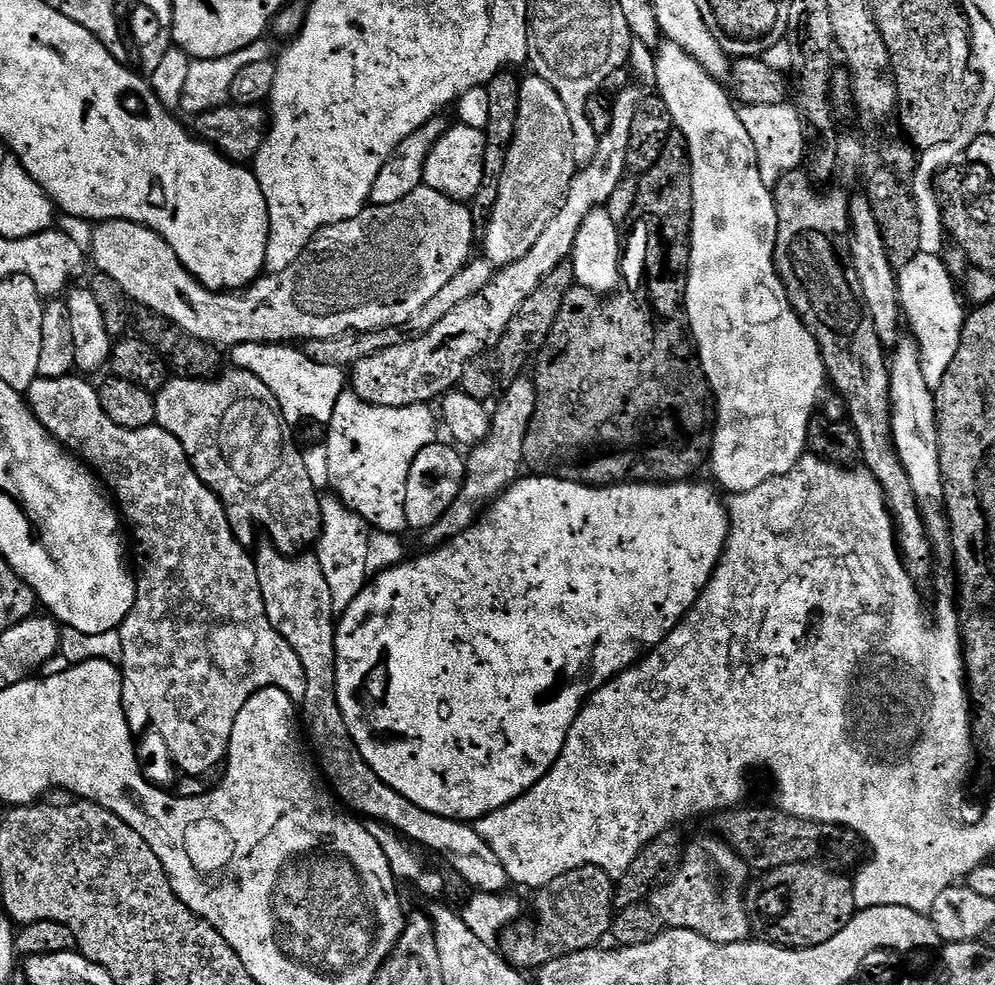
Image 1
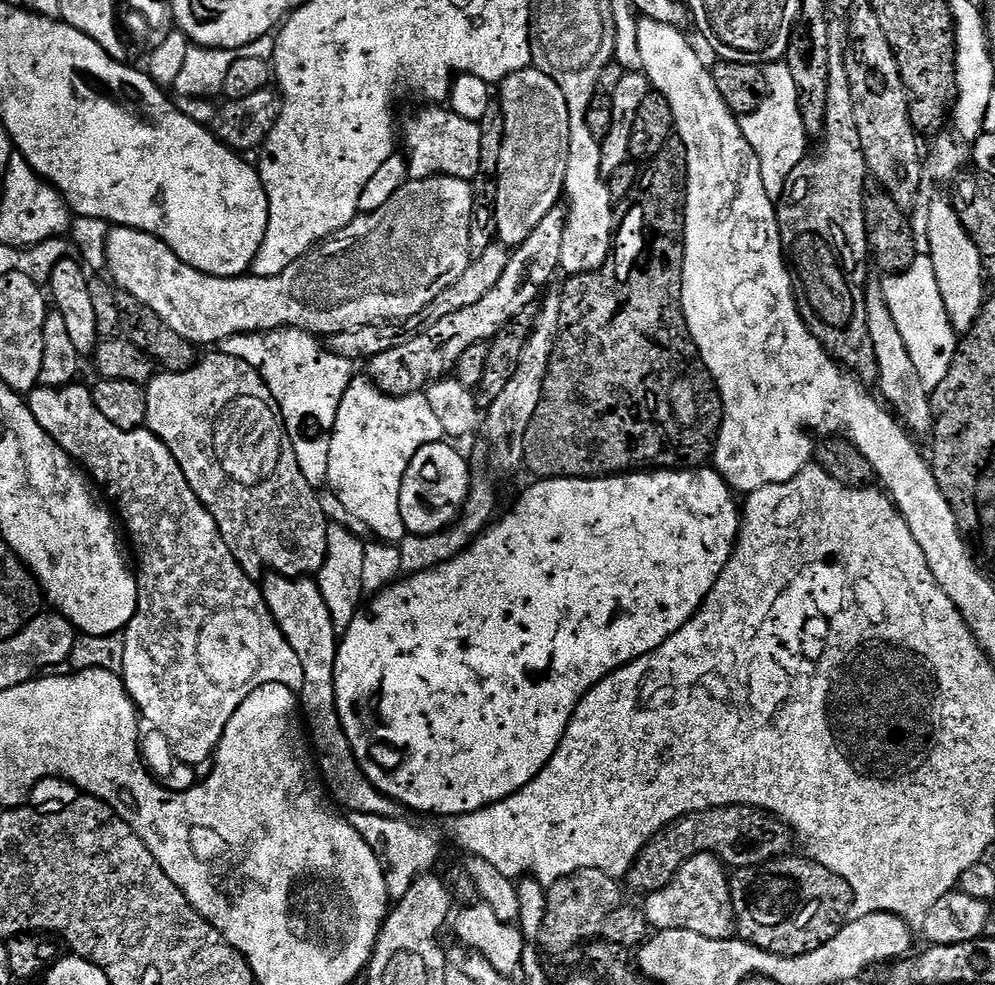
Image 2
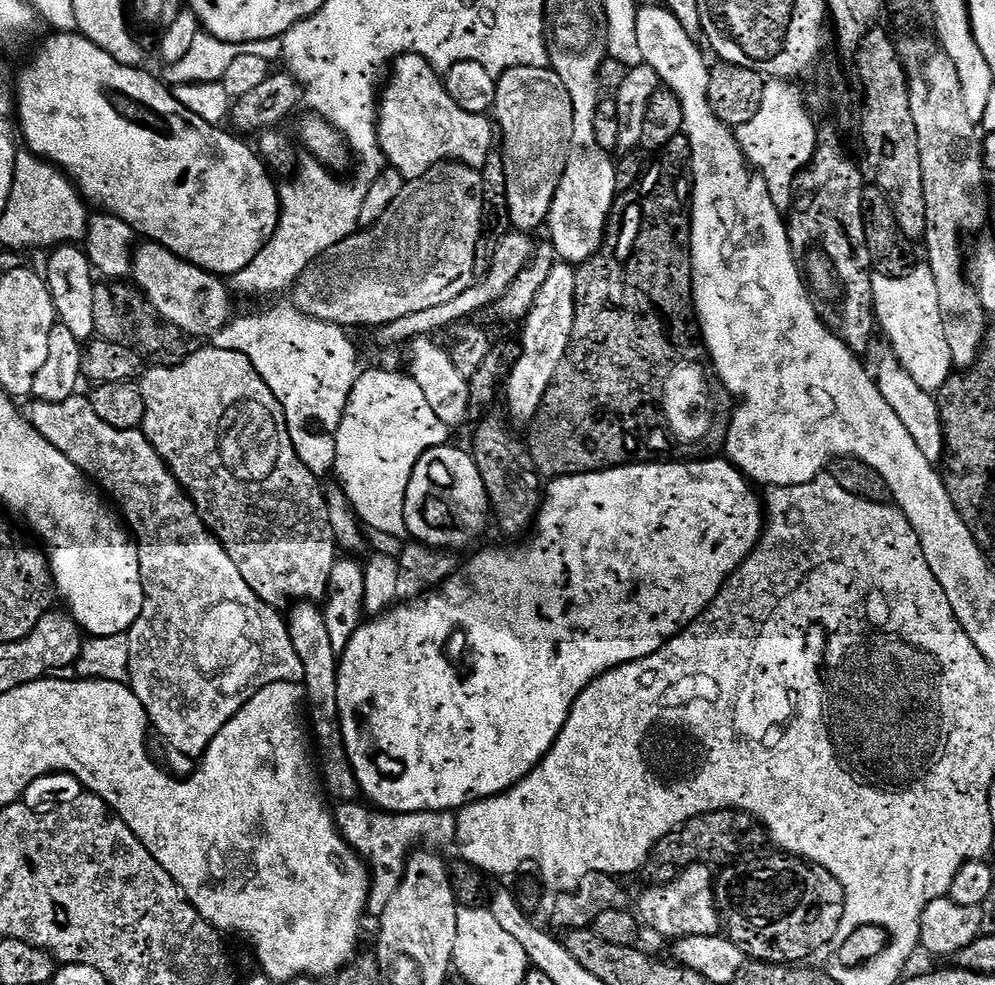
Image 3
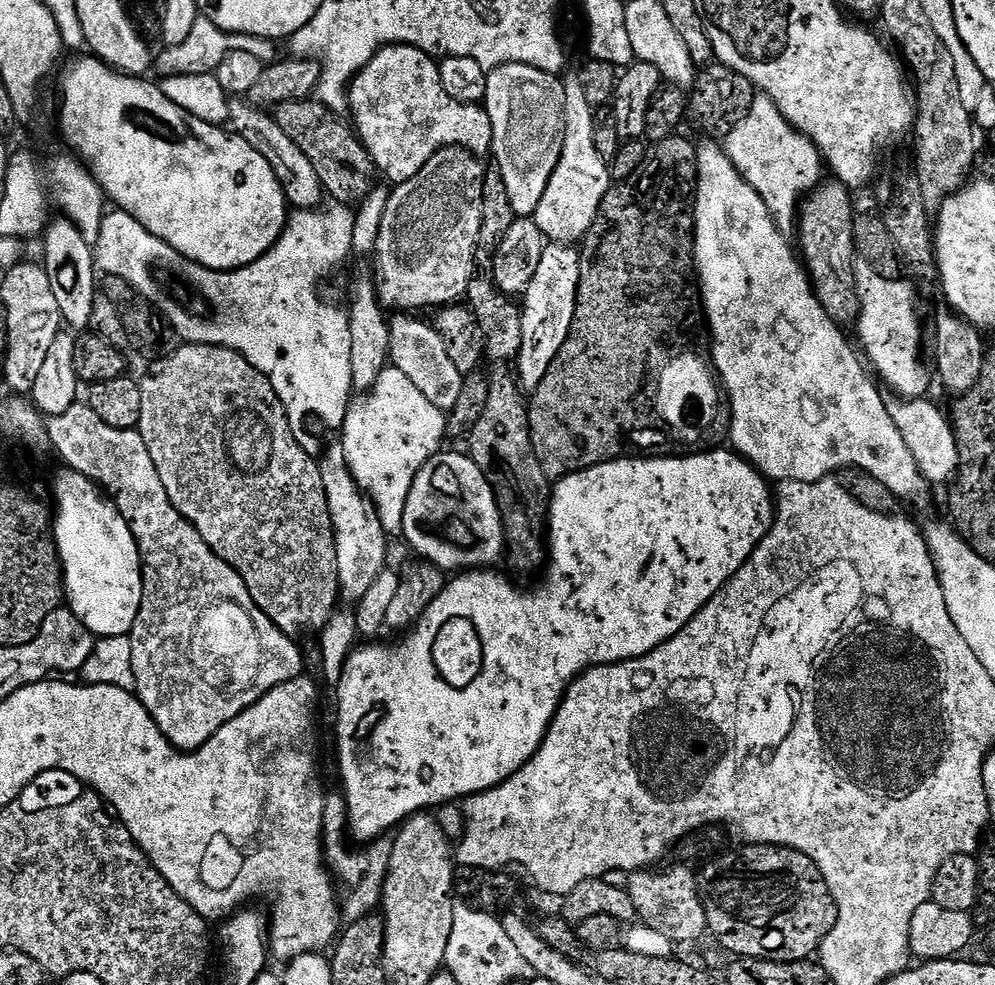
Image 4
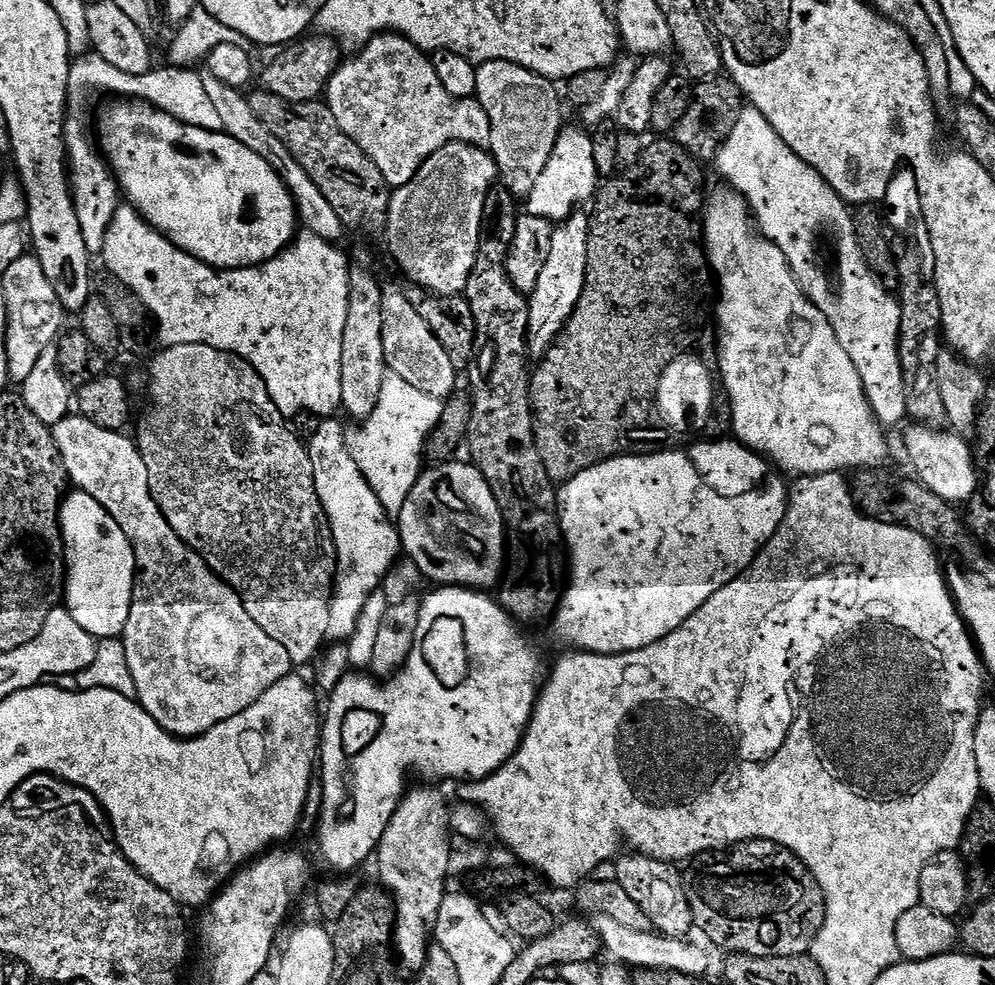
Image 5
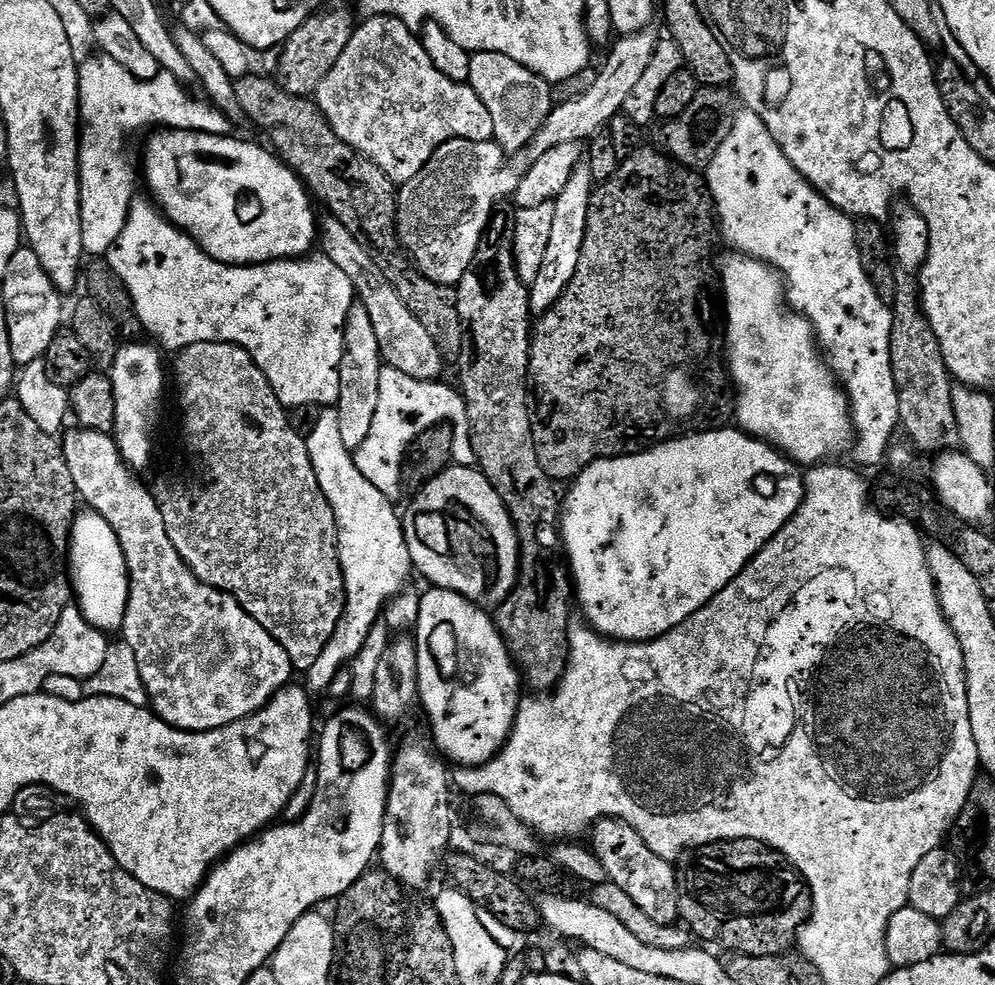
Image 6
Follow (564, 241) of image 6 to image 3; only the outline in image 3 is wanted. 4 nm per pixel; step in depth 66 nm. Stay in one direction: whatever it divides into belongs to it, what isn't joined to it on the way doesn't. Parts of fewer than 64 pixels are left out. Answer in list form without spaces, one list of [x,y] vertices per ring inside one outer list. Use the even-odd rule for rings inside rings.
[[[563,262],[553,263],[538,298],[530,306],[528,315],[522,321],[520,332],[520,353],[511,361],[502,385],[502,404],[508,407],[506,416],[513,425],[527,426],[536,417],[538,406],[568,352],[568,342],[572,338],[574,314],[576,313],[576,268]]]

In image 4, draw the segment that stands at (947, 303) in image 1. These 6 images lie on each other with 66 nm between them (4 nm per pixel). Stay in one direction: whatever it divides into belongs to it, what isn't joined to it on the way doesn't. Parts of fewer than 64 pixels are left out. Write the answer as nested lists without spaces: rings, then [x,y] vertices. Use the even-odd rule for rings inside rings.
[[[863,262],[854,268],[856,276],[856,293],[860,299],[860,315],[854,321],[854,329],[860,335],[859,347],[868,351],[872,360],[881,360],[888,367],[888,372],[904,384],[899,395],[904,398],[920,398],[925,395],[928,380],[920,369],[916,359],[920,356],[920,316],[916,313],[916,292],[907,279],[887,280]]]

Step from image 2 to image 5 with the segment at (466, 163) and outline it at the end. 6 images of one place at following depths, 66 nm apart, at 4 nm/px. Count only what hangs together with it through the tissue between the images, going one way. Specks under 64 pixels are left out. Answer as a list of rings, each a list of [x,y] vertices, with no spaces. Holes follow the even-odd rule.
[[[381,32],[372,37],[363,48],[343,61],[330,78],[326,89],[326,103],[329,110],[338,118],[338,126],[382,170],[389,189],[406,186],[414,174],[442,146],[447,144],[472,144],[476,148],[488,148],[490,142],[490,118],[479,100],[469,98],[460,100],[452,96],[442,81],[438,79],[436,67],[432,65],[429,53],[412,44],[404,36],[395,32]]]

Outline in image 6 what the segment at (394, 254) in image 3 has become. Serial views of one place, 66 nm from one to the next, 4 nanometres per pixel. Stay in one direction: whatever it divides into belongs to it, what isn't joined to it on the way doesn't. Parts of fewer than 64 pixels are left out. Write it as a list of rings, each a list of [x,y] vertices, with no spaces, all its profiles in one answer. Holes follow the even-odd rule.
[[[451,140],[434,150],[430,162],[426,162],[426,166],[422,166],[422,170],[418,170],[410,182],[399,185],[396,193],[396,234],[419,272],[435,284],[459,284],[474,262],[474,254],[484,238],[493,208],[515,193],[522,172],[507,159],[511,160],[504,149],[492,140]]]

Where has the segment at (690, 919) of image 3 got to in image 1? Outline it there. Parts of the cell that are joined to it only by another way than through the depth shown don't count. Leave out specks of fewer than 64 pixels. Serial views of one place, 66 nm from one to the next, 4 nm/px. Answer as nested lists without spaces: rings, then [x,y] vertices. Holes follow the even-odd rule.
[[[716,834],[700,836],[685,850],[684,861],[672,881],[651,893],[650,903],[668,928],[702,934],[702,938],[715,944],[743,944],[754,932],[754,921],[746,903],[749,883],[747,862],[727,840]]]

